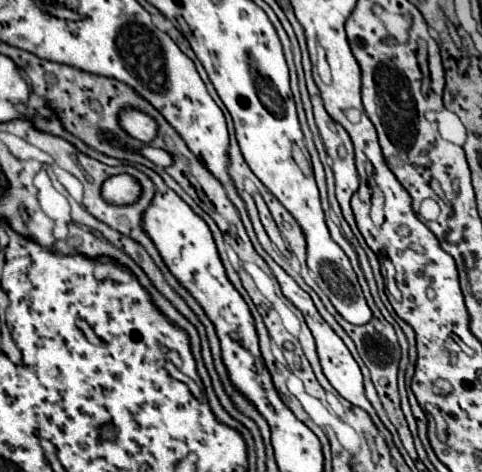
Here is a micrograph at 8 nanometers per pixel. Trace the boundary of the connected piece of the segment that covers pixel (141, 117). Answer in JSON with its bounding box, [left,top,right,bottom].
[120,112,156,144]

